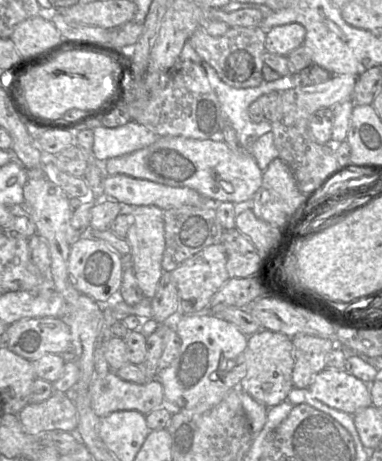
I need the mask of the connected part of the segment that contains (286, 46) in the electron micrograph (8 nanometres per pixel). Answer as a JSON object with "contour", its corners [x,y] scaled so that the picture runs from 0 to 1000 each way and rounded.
{"contour":[[[780,50],[723,56],[696,74],[694,108],[720,119],[751,121],[793,98],[798,74],[798,61]]]}

